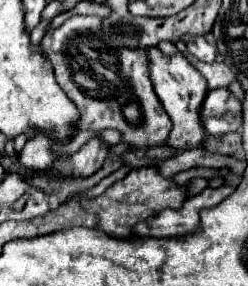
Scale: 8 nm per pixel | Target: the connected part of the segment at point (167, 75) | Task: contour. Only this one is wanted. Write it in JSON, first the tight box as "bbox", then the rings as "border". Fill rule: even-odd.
{"bbox":[147,48,209,152],"border":[[[149,48],[147,54],[149,54],[149,70],[151,70],[151,80],[153,80],[155,92],[173,122],[173,130],[167,138],[167,146],[177,148],[181,152],[193,150],[193,148],[203,148],[207,132],[205,132],[205,128],[201,128],[201,100],[205,100],[205,92],[209,92],[207,80],[199,74],[197,68],[193,68],[179,54],[165,58],[159,48]]]}

